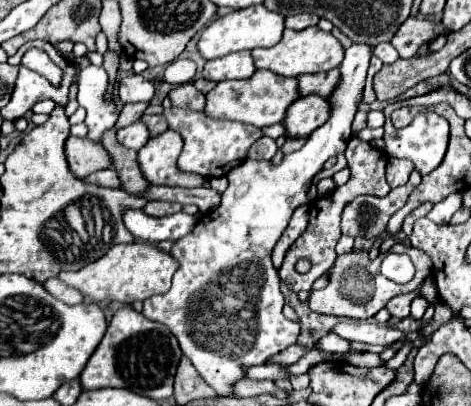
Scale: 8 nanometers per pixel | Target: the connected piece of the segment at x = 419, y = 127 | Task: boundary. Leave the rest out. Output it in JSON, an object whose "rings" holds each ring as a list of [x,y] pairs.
{"rings":[[[390,103],[386,109],[384,109],[384,117],[386,117],[386,123],[384,123],[384,151],[390,155],[390,157],[402,157],[402,159],[410,159],[414,163],[414,167],[418,171],[422,171],[422,175],[434,171],[442,159],[444,159],[444,153],[446,153],[446,147],[448,147],[448,121],[440,115],[436,115],[433,112],[420,113],[414,117],[414,121],[404,127],[404,129],[396,129],[390,121],[390,113],[398,109],[398,103]]]}

